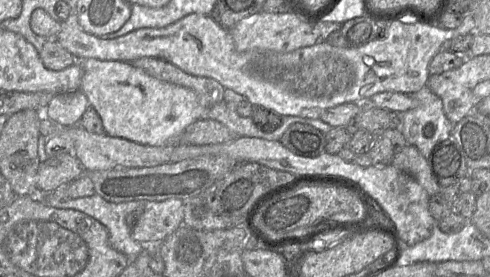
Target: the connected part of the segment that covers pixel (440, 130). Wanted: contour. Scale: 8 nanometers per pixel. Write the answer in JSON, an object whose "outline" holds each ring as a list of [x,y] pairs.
{"outline":[[[427,85],[409,95],[419,101],[419,106],[404,112],[395,112],[398,114],[398,127],[396,128],[402,132],[408,145],[415,146],[428,159],[437,144],[451,137],[454,123],[445,115],[441,98]]]}

